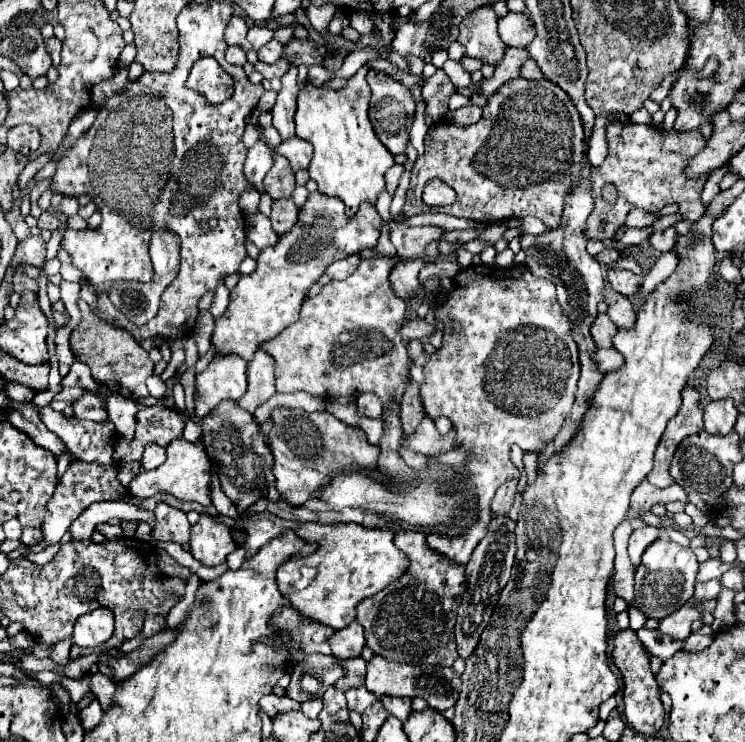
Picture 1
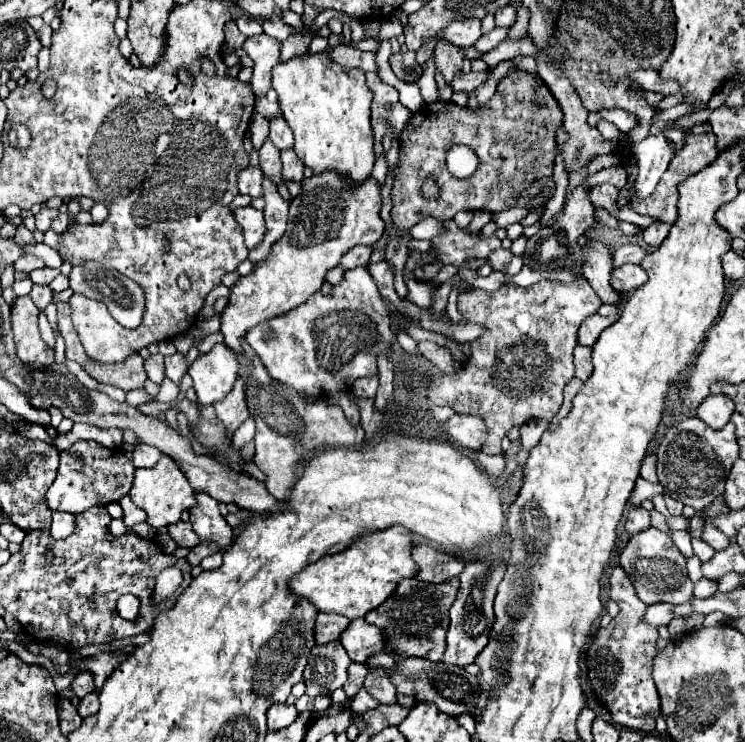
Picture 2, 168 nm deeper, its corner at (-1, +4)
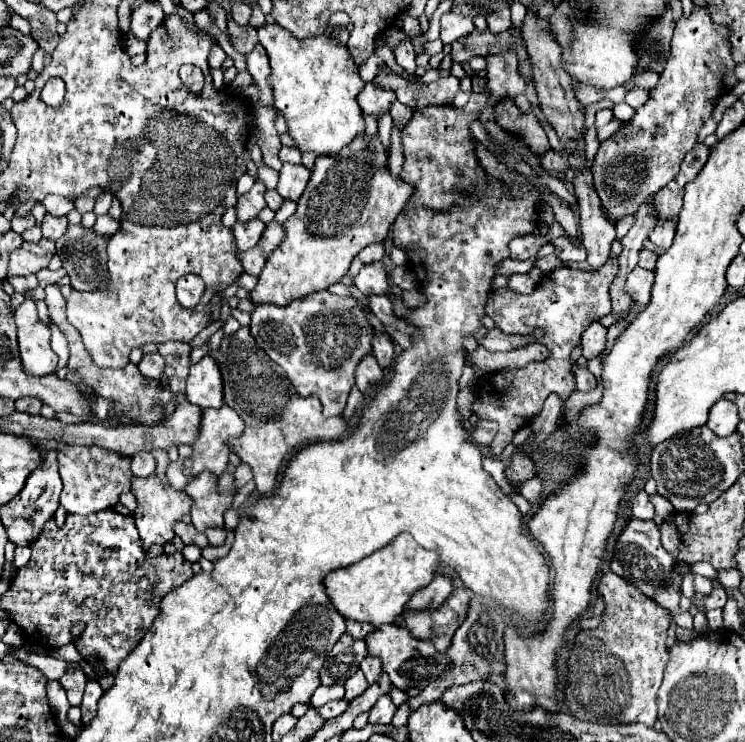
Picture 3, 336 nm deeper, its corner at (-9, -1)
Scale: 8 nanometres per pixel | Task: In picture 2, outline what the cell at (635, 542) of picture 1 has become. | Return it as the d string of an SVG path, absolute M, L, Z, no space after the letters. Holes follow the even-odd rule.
M631 507L627 511L627 523L625 523L625 529L627 533L635 533L639 529L647 529L649 527L649 511L645 511L643 507Z

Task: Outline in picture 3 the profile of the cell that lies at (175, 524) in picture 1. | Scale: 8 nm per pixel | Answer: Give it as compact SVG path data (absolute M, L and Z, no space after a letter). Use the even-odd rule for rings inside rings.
M177 522L177 524L173 526L173 530L175 530L175 534L177 534L185 544L197 544L199 548L205 548L205 546L207 546L207 538L205 538L205 534L197 532L195 526L191 526L191 524Z

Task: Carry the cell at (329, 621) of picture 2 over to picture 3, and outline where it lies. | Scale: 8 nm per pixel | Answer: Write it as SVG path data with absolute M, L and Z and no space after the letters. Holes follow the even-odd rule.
M347 620L347 630L345 632L351 634L351 638L355 638L355 640L363 640L371 630L373 630L373 626L369 626L369 624Z

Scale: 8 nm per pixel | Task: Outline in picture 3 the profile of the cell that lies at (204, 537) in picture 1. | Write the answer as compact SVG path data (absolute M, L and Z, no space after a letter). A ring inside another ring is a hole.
M201 472L191 484L185 486L185 492L193 498L191 506L191 520L199 532L209 528L225 530L223 512L231 508L233 496L221 494L217 490L217 476L211 472Z

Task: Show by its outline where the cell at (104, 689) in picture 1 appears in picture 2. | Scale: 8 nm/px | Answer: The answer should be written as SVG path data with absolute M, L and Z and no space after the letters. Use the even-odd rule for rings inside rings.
M87 671L77 673L77 677L75 677L73 683L71 683L71 691L73 691L73 695L79 697L79 699L85 697L87 693L91 693L91 691L97 691L97 689L95 689L95 683L93 683L93 675L87 673Z

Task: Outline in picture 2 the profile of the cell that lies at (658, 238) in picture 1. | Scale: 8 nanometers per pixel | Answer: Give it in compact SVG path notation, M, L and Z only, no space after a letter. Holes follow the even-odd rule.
M653 223L643 231L643 241L651 247L659 247L663 243L663 239L667 237L669 229L671 229L671 225L667 225L667 223Z

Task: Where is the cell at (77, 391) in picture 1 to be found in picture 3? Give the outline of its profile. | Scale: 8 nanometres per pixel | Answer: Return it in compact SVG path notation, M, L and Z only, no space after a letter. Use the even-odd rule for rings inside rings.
M19 398L19 400L15 400L15 408L19 412L27 412L27 414L39 414L41 406L43 406L43 402L39 402L39 398Z

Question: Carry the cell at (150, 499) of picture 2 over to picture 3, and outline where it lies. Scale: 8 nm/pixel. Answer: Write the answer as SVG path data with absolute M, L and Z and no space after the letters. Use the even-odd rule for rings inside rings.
M151 474L147 478L133 478L131 492L137 496L137 502L139 502L139 506L135 510L135 524L139 528L139 536L145 544L145 548L149 548L151 544L169 542L175 536L173 524L191 512L191 498L187 498L187 494L183 494L183 490L175 490L171 484L163 484L157 478L157 474Z

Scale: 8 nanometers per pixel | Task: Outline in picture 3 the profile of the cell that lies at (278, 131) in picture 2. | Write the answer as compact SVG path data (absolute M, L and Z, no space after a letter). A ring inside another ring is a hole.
M283 146L281 152L279 152L279 158L281 162L291 162L291 164L301 164L301 152L297 148L289 148L289 146Z

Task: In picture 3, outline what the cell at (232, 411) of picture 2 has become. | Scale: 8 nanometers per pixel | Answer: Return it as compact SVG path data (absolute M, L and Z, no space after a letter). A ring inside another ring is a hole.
M227 404L219 410L207 408L201 420L201 434L193 442L193 474L209 470L221 474L227 468L231 448L227 446L229 438L237 438L243 432L245 422L231 410Z

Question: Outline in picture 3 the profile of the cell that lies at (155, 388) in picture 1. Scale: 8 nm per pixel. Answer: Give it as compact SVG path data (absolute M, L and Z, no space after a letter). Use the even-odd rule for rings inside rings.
M145 354L143 360L139 362L139 370L145 378L155 378L159 380L163 376L163 370L165 370L165 362L163 362L163 356L161 354Z

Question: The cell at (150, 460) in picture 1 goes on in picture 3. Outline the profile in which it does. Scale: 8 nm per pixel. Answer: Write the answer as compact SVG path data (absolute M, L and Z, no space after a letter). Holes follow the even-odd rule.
M143 452L135 454L131 458L131 470L133 470L135 476L143 476L143 478L153 474L155 472L155 458L153 458L153 454L143 454Z

